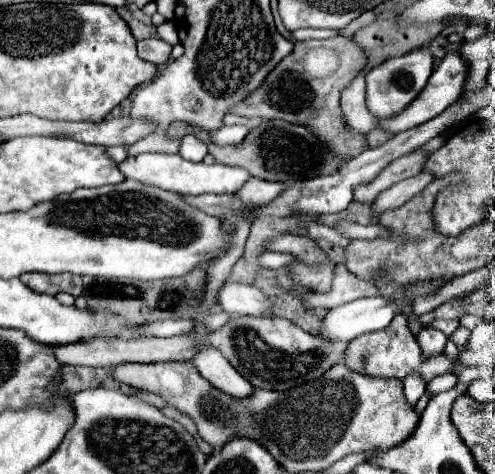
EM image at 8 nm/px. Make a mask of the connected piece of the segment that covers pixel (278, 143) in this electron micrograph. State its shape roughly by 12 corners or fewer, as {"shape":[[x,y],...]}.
{"shape":[[274,120],[240,144],[174,122],[200,136],[218,164],[270,182],[308,180],[344,164],[310,128]]}

